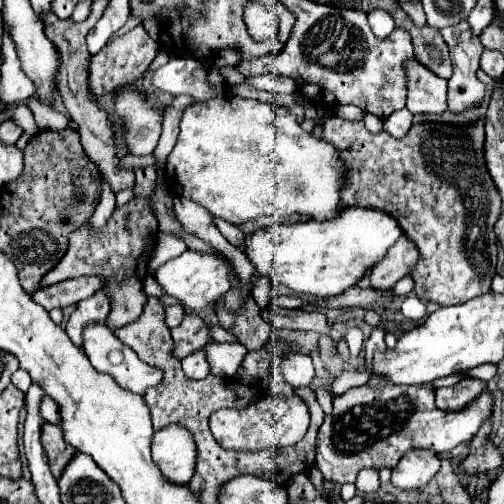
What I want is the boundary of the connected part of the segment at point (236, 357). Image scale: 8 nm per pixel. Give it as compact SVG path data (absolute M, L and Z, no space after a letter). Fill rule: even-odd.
M208 343L206 359L210 359L210 373L222 377L234 377L248 351L240 343Z

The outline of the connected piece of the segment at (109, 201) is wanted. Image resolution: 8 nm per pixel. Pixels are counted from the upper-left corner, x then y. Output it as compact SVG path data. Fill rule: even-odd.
M104 181L102 199L100 199L100 203L98 203L96 211L94 211L94 217L90 219L90 225L92 225L92 229L94 229L94 231L98 231L100 227L104 227L104 225L106 225L106 221L108 221L108 217L112 215L114 207L116 207L116 199L114 199L114 193L110 191L108 183Z

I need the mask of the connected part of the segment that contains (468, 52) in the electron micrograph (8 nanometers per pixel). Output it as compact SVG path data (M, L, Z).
M460 21L460 25L446 27L440 33L442 33L442 37L444 37L444 41L450 49L450 59L452 59L452 65L454 65L454 73L452 73L450 85L448 85L448 111L450 113L462 113L466 109L478 107L486 97L484 85L476 77L476 71L480 67L480 55L484 51L484 45L482 45L480 37L472 35L472 29L470 29L468 21Z

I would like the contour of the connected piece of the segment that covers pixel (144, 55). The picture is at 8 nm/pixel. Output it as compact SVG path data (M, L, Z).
M134 27L134 33L126 33L122 37L112 39L100 53L96 53L92 57L90 87L96 93L96 97L142 79L142 75L146 73L148 65L156 57L158 49L160 49L160 45L158 43L150 43L150 35L146 33L144 27Z

